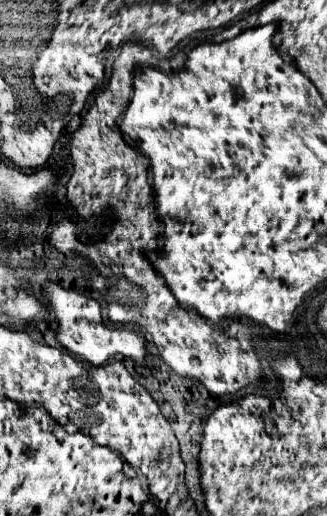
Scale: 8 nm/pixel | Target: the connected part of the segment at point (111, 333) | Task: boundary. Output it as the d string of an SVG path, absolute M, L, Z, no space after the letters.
M49 282L45 290L51 298L51 306L53 306L57 322L59 322L57 340L69 352L83 356L89 364L103 364L107 358L111 358L115 354L123 354L123 358L131 358L135 364L141 364L145 360L145 338L131 328L107 328L101 322L99 304L93 298L87 298L79 292L65 290L55 282Z

